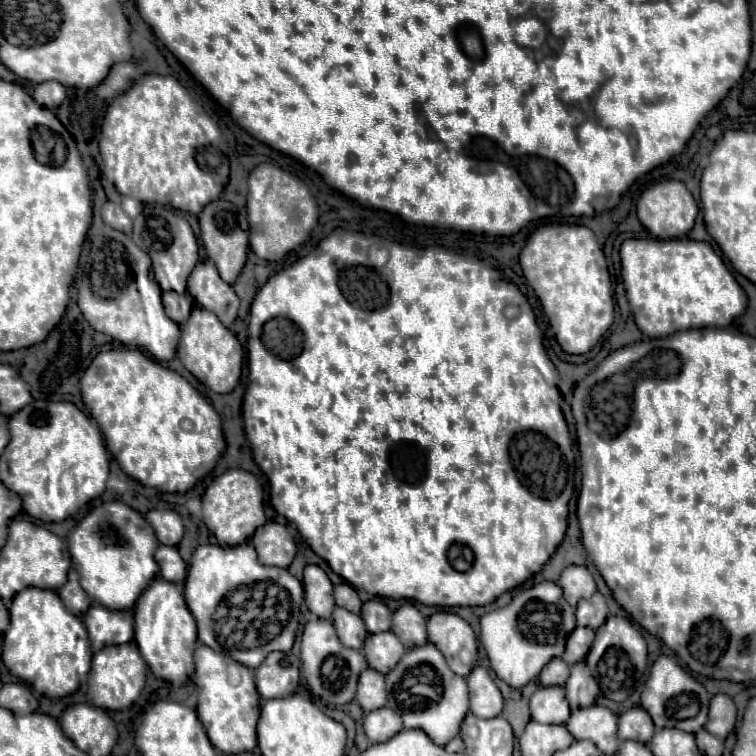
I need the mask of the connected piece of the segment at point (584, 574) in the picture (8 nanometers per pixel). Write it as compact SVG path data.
M586 566L564 568L558 584L564 590L564 598L566 598L566 602L570 602L570 606L576 606L578 600L590 598L596 592L594 578L592 578L592 574L588 572Z

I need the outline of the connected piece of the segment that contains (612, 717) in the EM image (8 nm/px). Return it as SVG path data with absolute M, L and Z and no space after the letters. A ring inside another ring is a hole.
M588 706L572 712L566 728L576 740L592 740L604 754L614 754L618 750L616 738L618 716L604 706Z

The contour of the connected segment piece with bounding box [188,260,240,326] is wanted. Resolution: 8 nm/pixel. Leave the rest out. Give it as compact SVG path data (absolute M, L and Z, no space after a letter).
M206 260L196 264L188 278L188 292L198 306L214 312L224 326L230 326L236 320L240 300L234 288L218 276L214 262Z

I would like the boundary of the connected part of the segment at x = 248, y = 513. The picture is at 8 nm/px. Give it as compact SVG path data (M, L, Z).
M228 468L206 488L202 496L202 512L204 524L220 544L238 546L242 542L248 542L258 526L266 524L263 488L250 472L242 468Z

